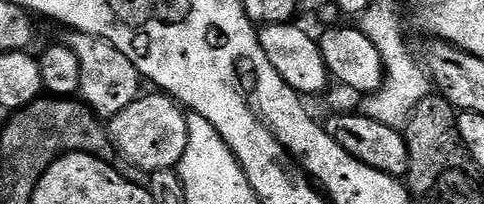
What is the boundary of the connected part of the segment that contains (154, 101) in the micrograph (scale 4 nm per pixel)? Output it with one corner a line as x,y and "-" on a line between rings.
139,94
128,109
120,109
120,113
108,119
117,154
123,155
127,164
148,172
177,168
184,157
184,149
188,149
189,118
182,104
168,94
153,94

